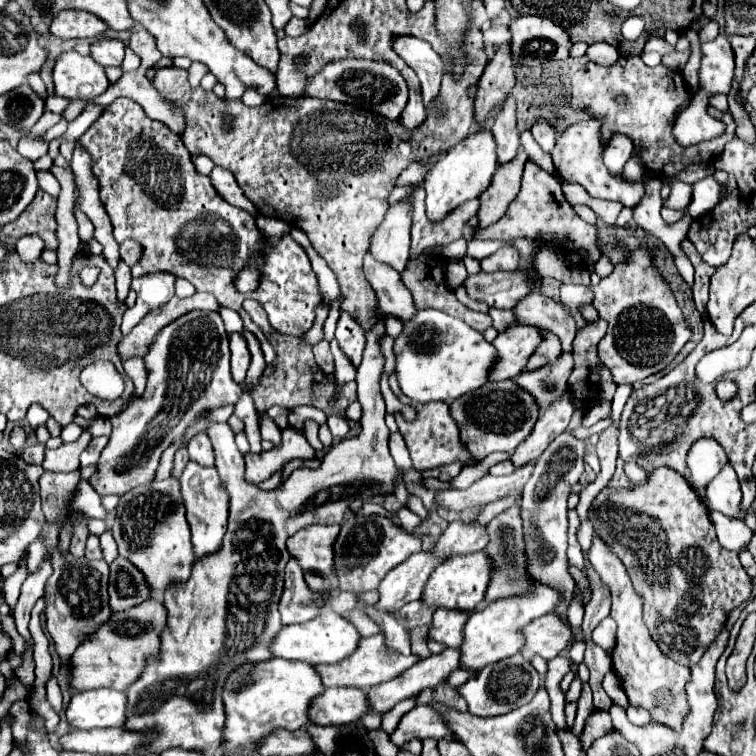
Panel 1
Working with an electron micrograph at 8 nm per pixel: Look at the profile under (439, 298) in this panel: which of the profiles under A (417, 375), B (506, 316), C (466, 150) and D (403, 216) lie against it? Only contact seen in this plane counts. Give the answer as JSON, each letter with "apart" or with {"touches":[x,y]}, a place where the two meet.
{"A":{"touches":[453,316]},"B":{"touches":[490,319]},"C":{"touches":[447,213]},"D":{"touches":[410,228]}}

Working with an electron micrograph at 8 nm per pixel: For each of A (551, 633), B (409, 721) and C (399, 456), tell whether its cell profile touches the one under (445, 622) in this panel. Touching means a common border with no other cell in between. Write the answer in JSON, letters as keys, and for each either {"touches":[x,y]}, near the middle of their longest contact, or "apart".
{"A":"apart","B":"apart","C":"apart"}

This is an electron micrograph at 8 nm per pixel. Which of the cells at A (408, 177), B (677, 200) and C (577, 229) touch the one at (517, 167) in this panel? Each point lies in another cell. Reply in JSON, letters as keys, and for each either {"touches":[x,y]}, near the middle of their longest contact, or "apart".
{"A":"apart","B":"apart","C":{"touches":[511,201]}}

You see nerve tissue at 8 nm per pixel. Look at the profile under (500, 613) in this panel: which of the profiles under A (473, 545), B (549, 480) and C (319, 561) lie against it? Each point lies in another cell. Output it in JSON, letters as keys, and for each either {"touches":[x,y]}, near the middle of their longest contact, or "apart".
{"A":"apart","B":{"touches":[550,587]},"C":"apart"}

